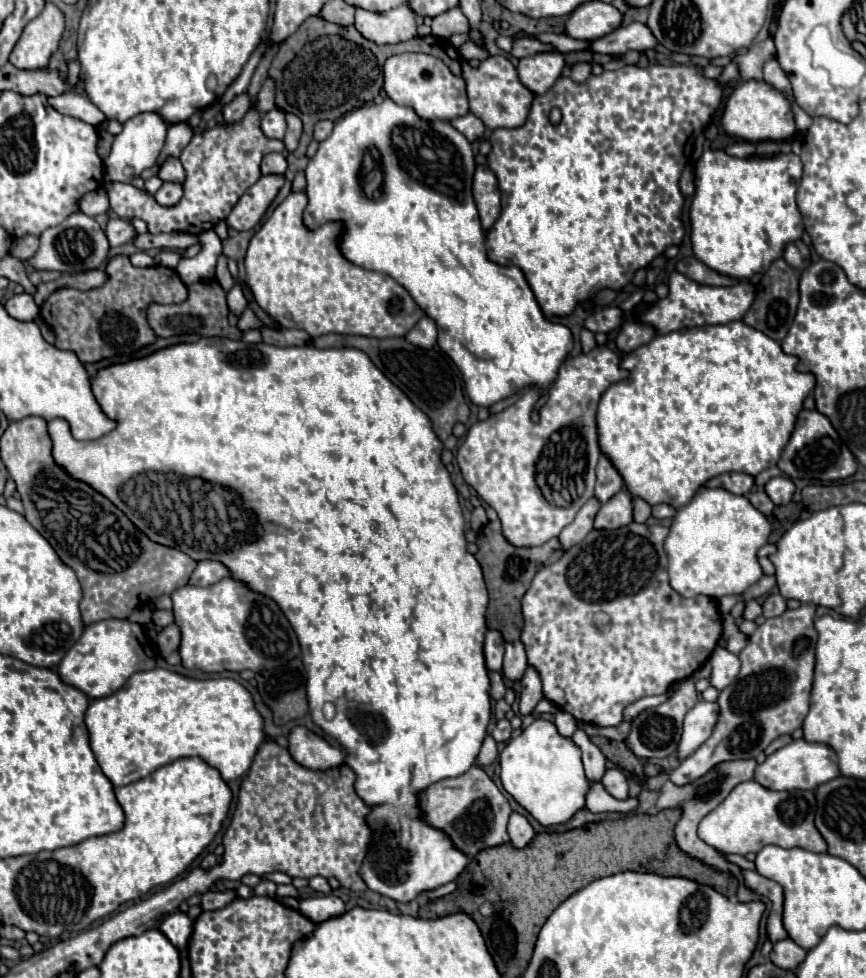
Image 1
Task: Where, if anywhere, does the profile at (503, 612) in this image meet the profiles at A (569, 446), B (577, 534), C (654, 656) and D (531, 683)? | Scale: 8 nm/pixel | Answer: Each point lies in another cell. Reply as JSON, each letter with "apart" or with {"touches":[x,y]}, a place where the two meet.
{"A":{"touches":[516,544]},"B":{"touches":[561,543]},"C":{"touches":[528,588]},"D":"apart"}

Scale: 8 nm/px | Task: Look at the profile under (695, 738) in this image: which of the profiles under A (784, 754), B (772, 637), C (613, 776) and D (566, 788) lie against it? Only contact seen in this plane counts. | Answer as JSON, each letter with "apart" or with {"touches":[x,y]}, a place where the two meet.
{"A":"apart","B":{"touches":[708,736]},"C":"apart","D":"apart"}

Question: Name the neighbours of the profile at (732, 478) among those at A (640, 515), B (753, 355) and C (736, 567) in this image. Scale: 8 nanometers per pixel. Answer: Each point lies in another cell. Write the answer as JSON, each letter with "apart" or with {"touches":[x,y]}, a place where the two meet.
{"A":"apart","B":{"touches":[731,471]},"C":{"touches":[724,489]}}

